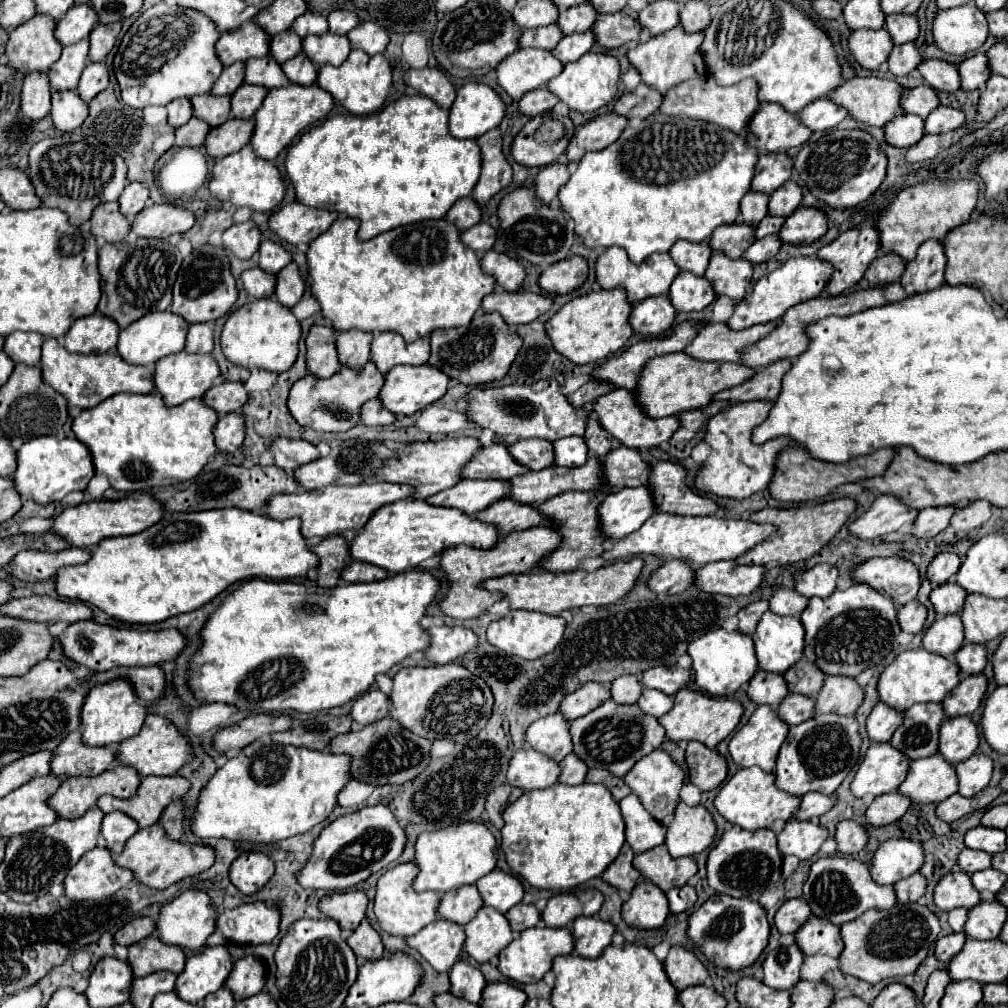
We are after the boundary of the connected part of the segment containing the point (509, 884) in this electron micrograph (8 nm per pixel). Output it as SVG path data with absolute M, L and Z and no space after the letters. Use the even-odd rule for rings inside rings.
M492 870L480 882L476 882L476 886L482 894L484 904L500 912L508 912L514 904L522 902L524 896L522 882L516 876L506 874L502 870Z

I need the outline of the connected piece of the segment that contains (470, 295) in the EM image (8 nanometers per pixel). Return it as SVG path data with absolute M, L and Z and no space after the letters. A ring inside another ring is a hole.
M338 218L308 250L308 274L312 278L312 294L322 306L324 318L330 320L336 332L358 328L364 332L398 332L412 342L428 336L438 328L466 326L480 308L482 298L494 290L496 280L480 266L478 254L464 246L460 230L448 220L424 220L396 230L384 232L368 242L358 240L358 220Z

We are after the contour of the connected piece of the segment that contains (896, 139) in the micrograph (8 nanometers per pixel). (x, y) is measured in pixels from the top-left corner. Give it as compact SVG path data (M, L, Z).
M914 114L896 116L886 126L886 140L896 148L910 148L924 136L924 120Z

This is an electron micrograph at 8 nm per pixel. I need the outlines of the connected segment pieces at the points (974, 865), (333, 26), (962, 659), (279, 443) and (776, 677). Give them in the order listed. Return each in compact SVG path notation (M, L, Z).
M966 850L966 852L960 854L958 866L960 866L960 870L964 870L966 874L974 874L974 872L978 872L978 870L992 868L992 854L980 852L980 850Z
M334 10L328 14L328 22L332 34L348 34L352 28L360 24L360 18L350 10Z
M962 644L956 652L956 662L960 664L962 674L980 674L988 664L988 652L984 644Z
M276 438L270 446L274 452L274 464L286 472L296 470L302 464L308 464L316 460L318 448L306 440L288 440L288 438Z
M758 670L756 676L748 684L748 696L756 704L770 704L772 708L778 708L778 704L788 694L788 684L782 674Z

